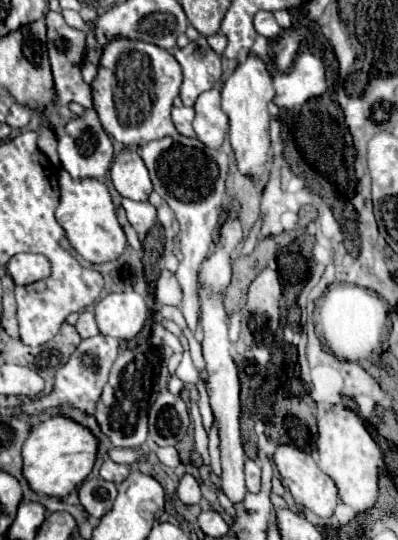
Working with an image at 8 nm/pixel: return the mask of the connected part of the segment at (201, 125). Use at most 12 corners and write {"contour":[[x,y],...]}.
{"contour":[[220,90],[196,100],[194,132],[208,148],[220,148],[228,116]]}

